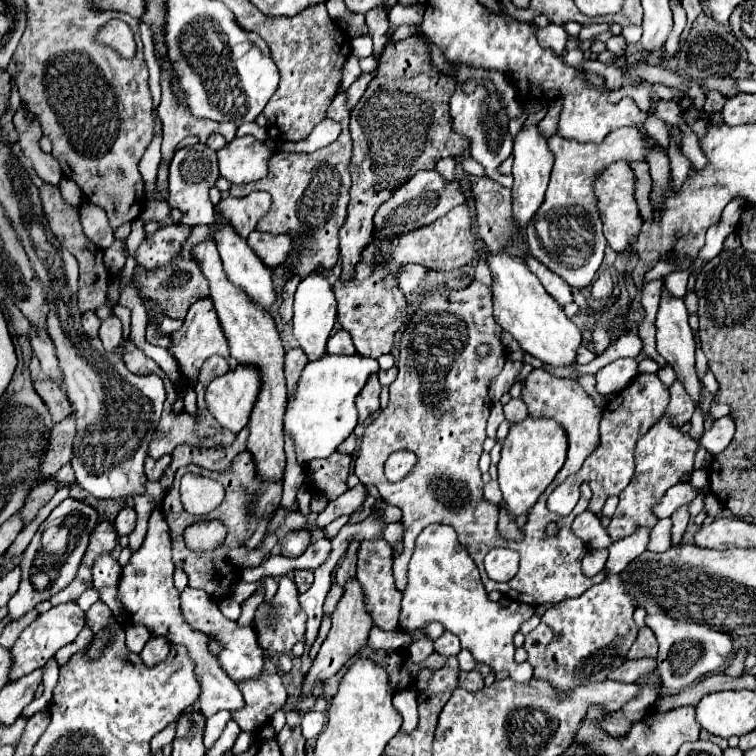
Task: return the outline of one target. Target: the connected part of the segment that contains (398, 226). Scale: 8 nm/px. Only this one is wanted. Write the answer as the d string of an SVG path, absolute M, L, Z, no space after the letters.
M434 170L432 172L418 172L406 184L396 188L392 192L392 196L380 206L380 210L376 210L376 214L374 214L374 238L390 242L396 236L402 236L406 232L412 232L412 230L418 230L422 226L436 222L438 218L442 218L444 214L448 214L454 206L458 206L462 202L464 202L464 194L462 194L458 182L444 184L442 176Z

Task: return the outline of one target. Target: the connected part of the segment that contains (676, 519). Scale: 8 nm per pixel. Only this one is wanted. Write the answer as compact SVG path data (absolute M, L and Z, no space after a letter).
M680 506L670 518L672 518L672 546L678 548L682 544L682 536L688 526L688 520L690 520L688 506Z

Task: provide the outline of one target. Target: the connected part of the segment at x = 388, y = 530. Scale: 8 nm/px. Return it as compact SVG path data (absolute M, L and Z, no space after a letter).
M396 522L396 524L386 524L386 528L382 530L382 536L394 546L396 540L402 538L402 524L400 524L400 522Z

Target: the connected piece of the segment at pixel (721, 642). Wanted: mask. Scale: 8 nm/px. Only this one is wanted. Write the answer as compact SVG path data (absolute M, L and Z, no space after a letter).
M648 614L646 616L646 626L656 634L658 640L658 674L662 678L662 686L668 690L676 690L680 692L682 688L688 688L694 684L694 680L698 680L704 674L710 672L720 672L734 646L732 646L732 638L728 634L710 630L708 626L702 624L694 624L694 622L686 622L686 620L674 620L668 614Z

